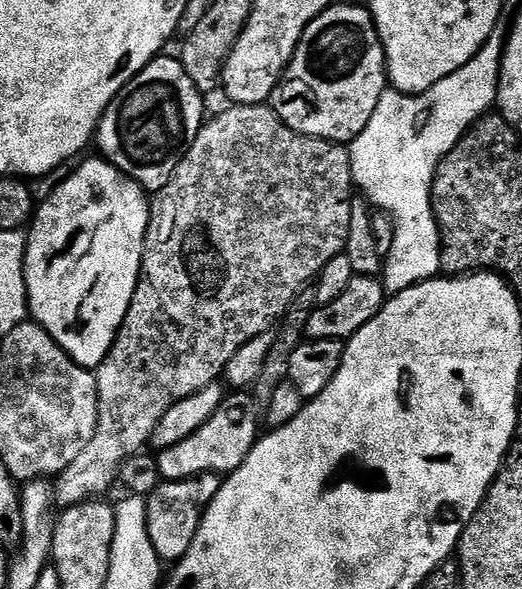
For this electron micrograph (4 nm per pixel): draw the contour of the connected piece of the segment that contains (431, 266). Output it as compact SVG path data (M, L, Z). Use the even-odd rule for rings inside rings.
M497 26L480 48L478 55L470 58L466 66L454 70L454 74L450 74L447 80L438 82L430 90L415 94L385 90L374 110L374 118L366 122L366 130L362 130L362 134L358 134L358 138L354 138L348 148L348 157L352 163L352 178L357 189L368 190L372 184L380 184L383 180L388 183L385 192L372 188L366 197L367 203L373 209L387 214L394 225L392 242L386 248L383 260L382 283L385 293L404 292L424 280L431 280L441 275L440 228L436 224L436 215L432 209L432 183L436 176L436 166L458 146L465 133L481 117L493 111L500 85L500 60L504 57L505 39L505 29Z

